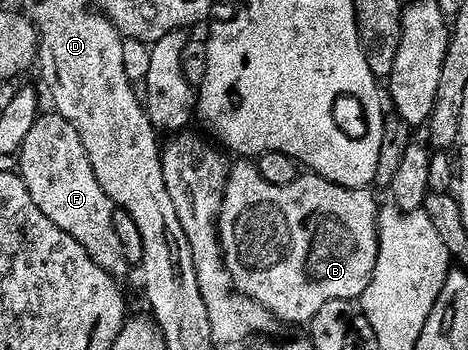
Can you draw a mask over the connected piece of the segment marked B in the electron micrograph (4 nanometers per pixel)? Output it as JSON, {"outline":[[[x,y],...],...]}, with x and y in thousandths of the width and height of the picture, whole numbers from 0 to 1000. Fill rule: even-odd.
{"outline":[[[511,454],[504,463],[504,471],[500,463],[491,474],[485,500],[485,543],[476,549],[476,589],[468,606],[466,640],[468,691],[476,700],[476,746],[485,754],[494,809],[504,831],[521,837],[526,849],[549,866],[558,866],[558,877],[573,883],[592,917],[605,920],[613,934],[624,934],[622,929],[654,931],[669,911],[669,900],[677,900],[677,889],[686,889],[686,877],[694,877],[694,866],[703,866],[712,854],[759,866],[776,851],[797,797],[797,774],[806,763],[806,740],[810,737],[810,600],[814,586],[812,577],[801,577],[801,563],[793,554],[795,543],[791,537],[729,534],[703,511],[671,500],[643,500],[615,529],[585,529],[583,523],[566,523],[566,511],[558,511],[551,469],[528,454]]]}

